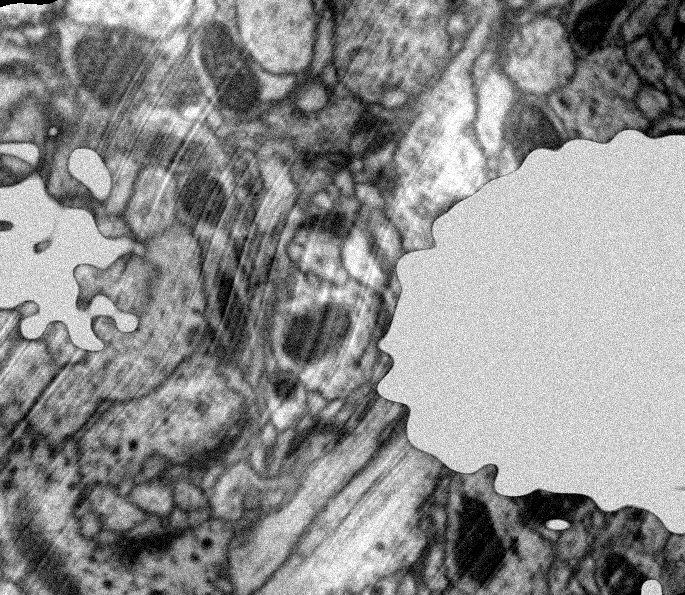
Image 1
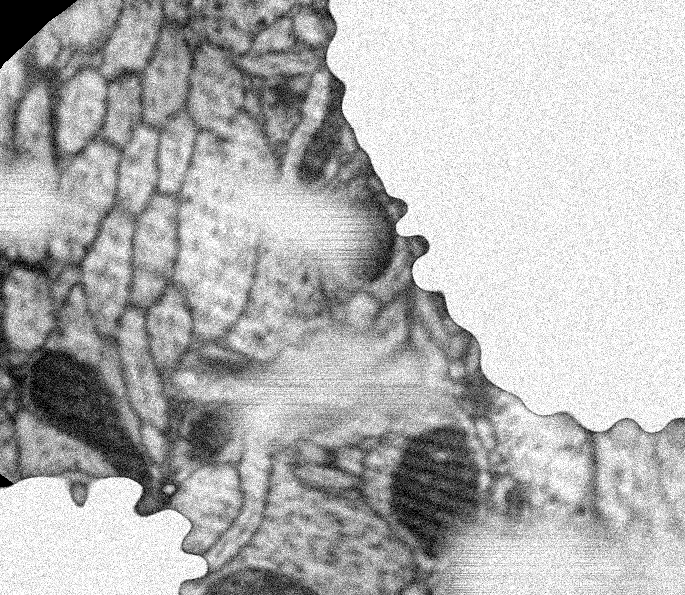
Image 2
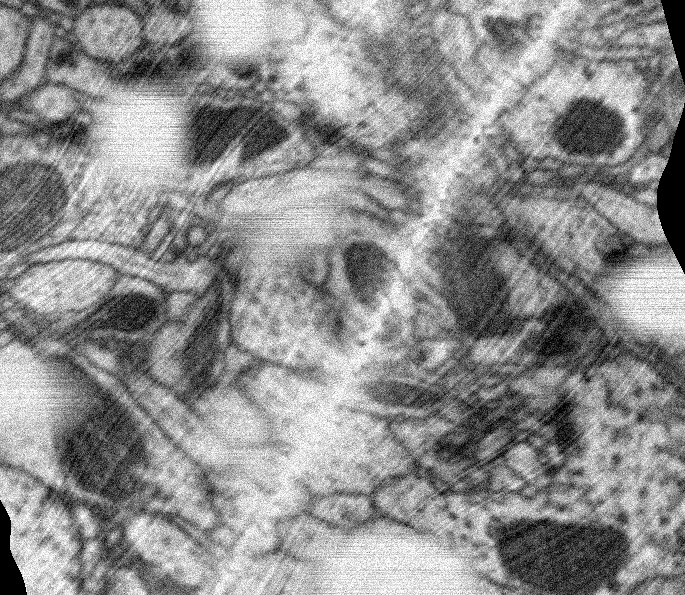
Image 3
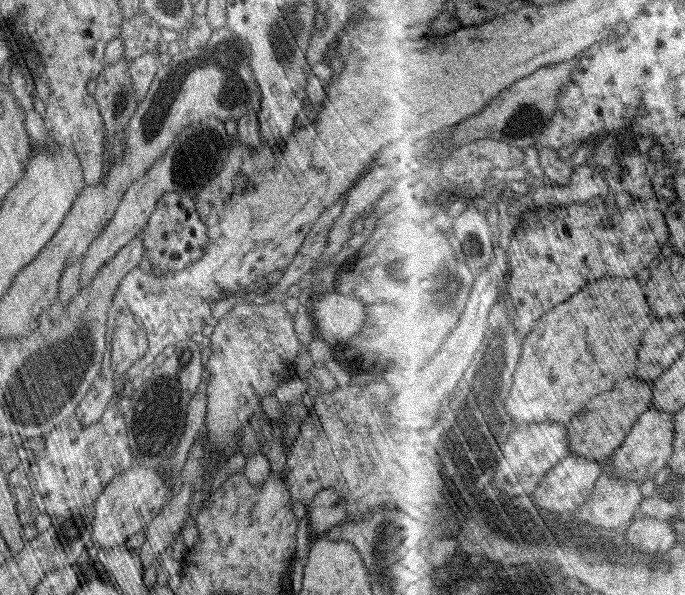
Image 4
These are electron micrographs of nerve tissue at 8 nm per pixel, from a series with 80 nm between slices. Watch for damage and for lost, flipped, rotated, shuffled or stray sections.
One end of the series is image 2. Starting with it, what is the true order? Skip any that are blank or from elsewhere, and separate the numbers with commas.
2, 3, 1, 4

